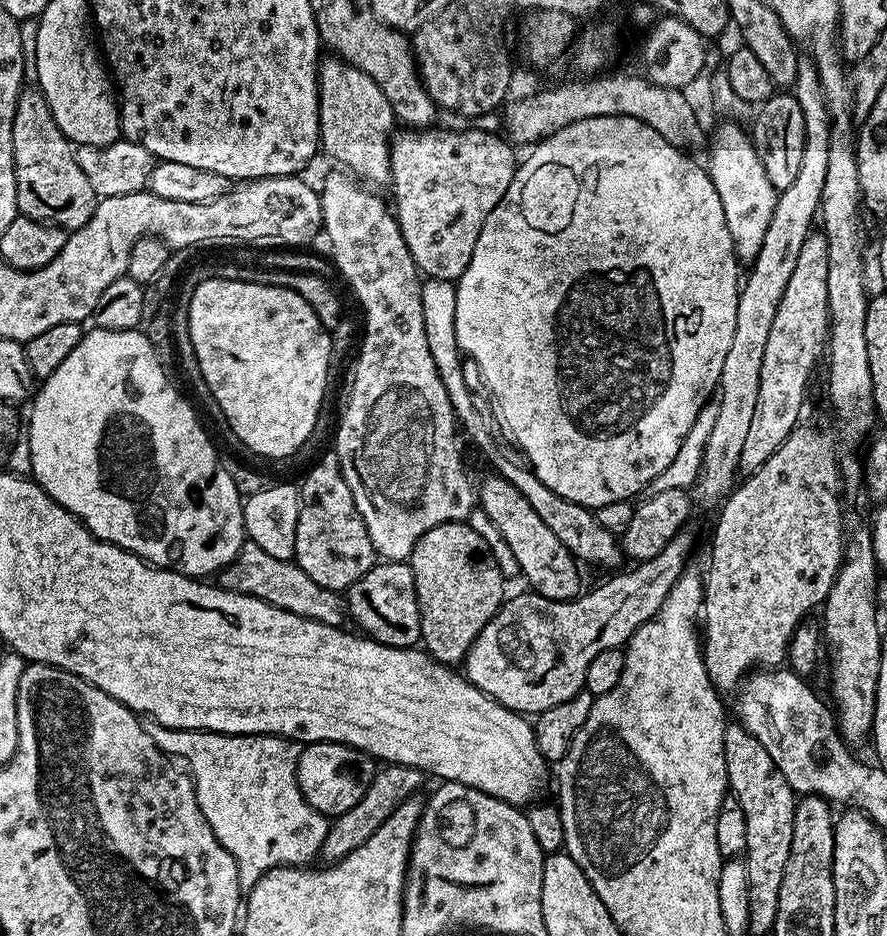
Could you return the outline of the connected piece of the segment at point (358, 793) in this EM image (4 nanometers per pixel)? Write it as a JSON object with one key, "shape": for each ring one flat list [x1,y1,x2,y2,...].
{"shape":[[334,742,303,745,296,763,298,786,306,802,314,810,329,818,346,814,350,806,358,806,358,802,362,802,362,794,366,794,377,771,378,764,373,757,367,756,357,748,348,748,345,744]]}

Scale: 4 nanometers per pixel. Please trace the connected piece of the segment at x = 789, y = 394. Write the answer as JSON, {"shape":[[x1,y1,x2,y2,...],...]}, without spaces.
{"shape":[[816,230,802,242,794,275,786,285,786,294,778,302,778,314,774,314,774,326,766,341,766,354,762,354,762,374,758,382,758,403,754,405,750,426,746,433,746,443,742,446,739,471,744,474,757,472,786,442,786,438,801,423,800,411,804,408,804,395,812,380,816,363,822,360,830,339,828,319,830,301,826,294,826,238,823,231]]}

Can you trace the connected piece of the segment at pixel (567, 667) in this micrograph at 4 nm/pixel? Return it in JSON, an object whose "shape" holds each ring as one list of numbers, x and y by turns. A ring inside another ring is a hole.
{"shape":[[688,530,676,532,674,538,666,542,662,554,639,561,629,572,620,570,609,575,612,577,605,584,598,585,593,592,585,591,575,600,551,600,531,590,524,590,513,600,512,597,505,599,494,618,490,618,490,622,482,626,478,638,474,638,462,661,463,675,490,698,521,714,539,714,574,698,574,694,585,691,586,670,590,670,594,657,602,654,602,650,627,645,632,635,656,615,676,579,689,567,688,559,695,544]]}

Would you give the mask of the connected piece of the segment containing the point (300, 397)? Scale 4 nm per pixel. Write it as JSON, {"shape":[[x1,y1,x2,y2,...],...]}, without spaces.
{"shape":[[207,280,187,299,186,323,198,358,200,380,228,419,233,434,260,456,284,460,294,455,311,438,324,404,324,391,328,388,332,340,322,322,318,322,318,314,314,314,306,298,294,290,245,280]]}

